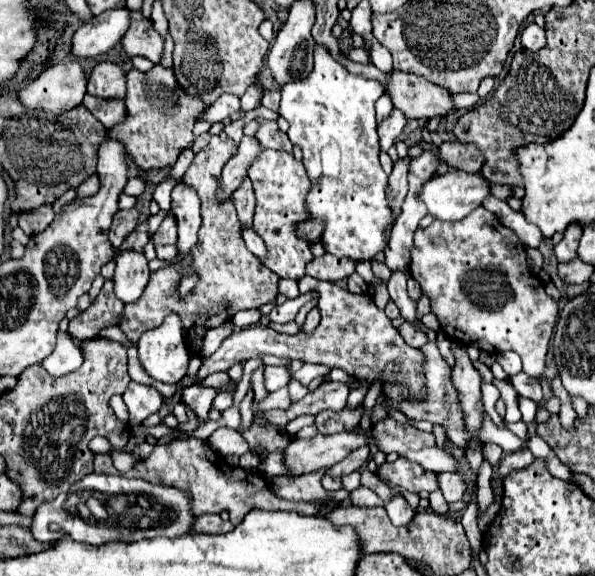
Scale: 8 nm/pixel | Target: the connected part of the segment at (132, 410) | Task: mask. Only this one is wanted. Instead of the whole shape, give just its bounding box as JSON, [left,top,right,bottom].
[123,382,163,426]

